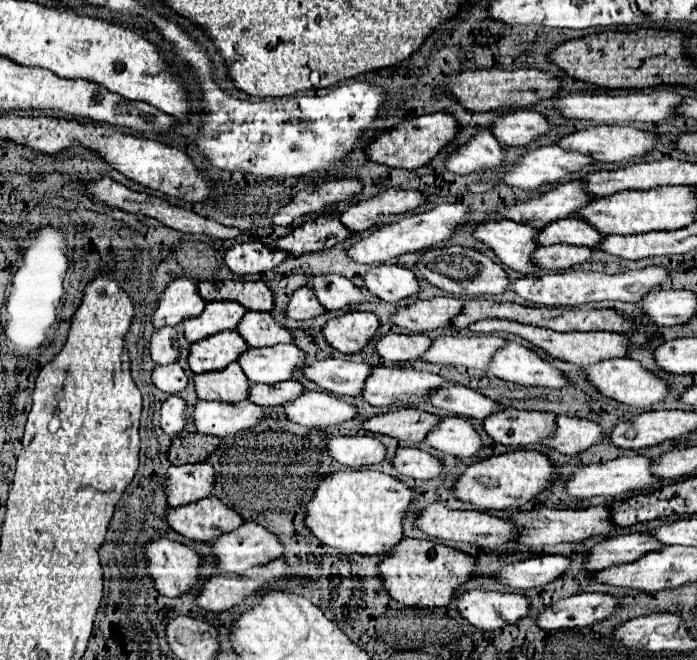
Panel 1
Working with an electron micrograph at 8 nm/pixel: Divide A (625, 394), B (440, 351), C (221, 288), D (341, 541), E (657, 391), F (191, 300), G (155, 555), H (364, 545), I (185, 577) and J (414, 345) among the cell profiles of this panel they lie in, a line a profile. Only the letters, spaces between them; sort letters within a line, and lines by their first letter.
A E
B
C
D H
F
G I
J

